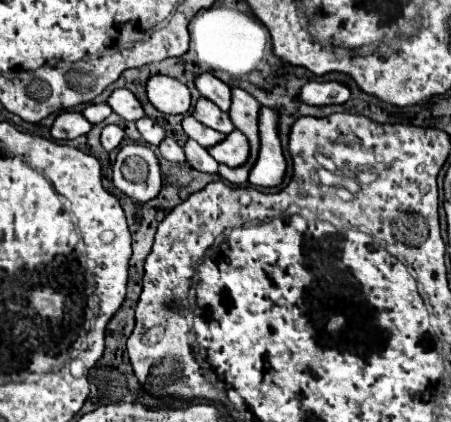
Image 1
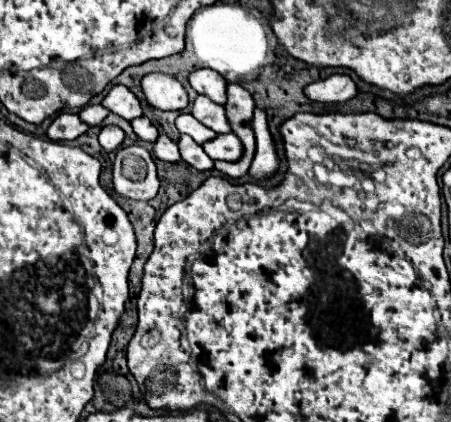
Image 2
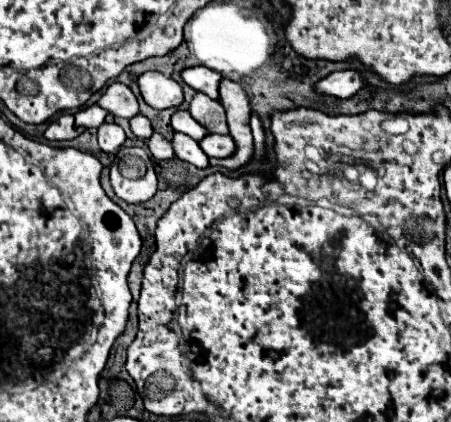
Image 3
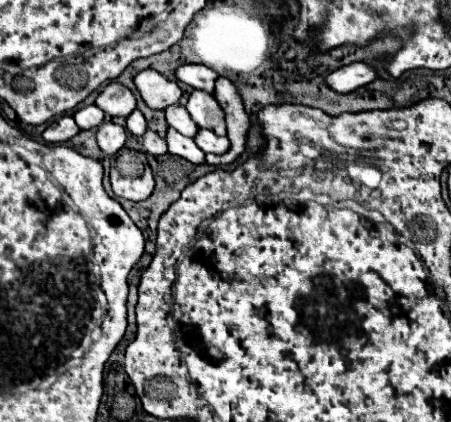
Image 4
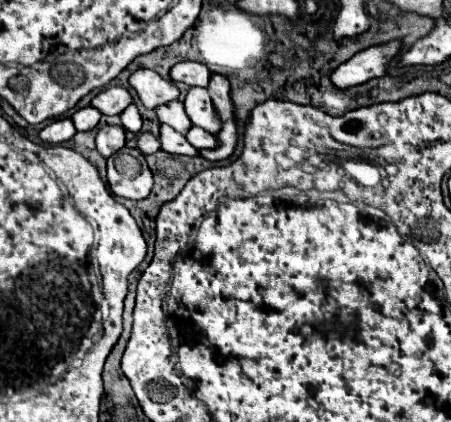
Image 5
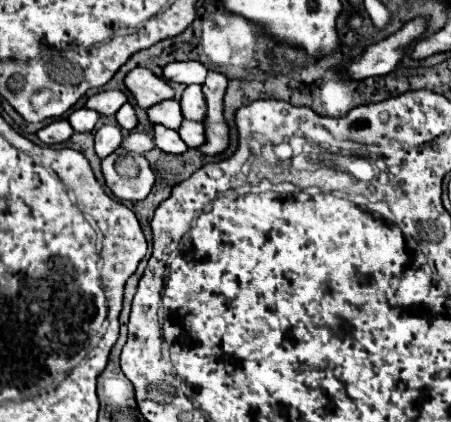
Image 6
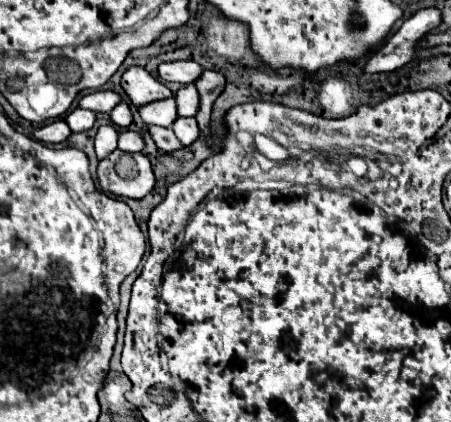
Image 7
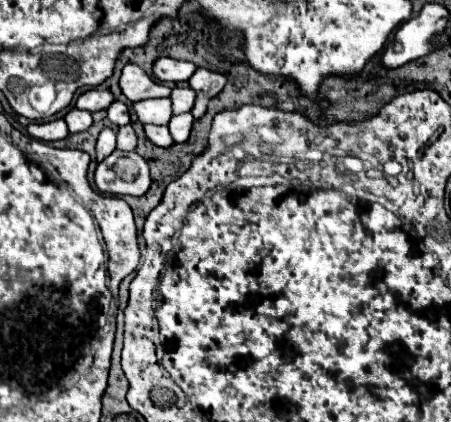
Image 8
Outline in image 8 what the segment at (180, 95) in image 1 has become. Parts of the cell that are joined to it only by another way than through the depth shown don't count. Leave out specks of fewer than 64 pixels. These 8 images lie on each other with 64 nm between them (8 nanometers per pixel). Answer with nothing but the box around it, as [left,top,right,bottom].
[120,64,170,102]

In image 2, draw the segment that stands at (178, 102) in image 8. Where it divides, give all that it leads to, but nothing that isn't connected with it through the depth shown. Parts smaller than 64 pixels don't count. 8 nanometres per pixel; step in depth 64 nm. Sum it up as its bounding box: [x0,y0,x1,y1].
[192,96,230,134]

